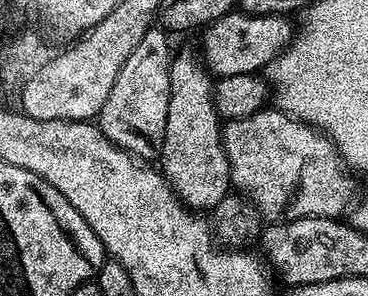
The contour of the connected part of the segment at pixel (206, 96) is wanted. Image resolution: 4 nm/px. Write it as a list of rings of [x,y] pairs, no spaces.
[[[178,53],[170,64],[170,104],[167,107],[166,134],[159,153],[159,169],[188,209],[209,212],[223,200],[225,194],[230,193],[229,161],[225,155],[225,146],[221,143],[223,122],[213,103],[214,79],[205,69],[204,61],[196,53],[193,54]]]

